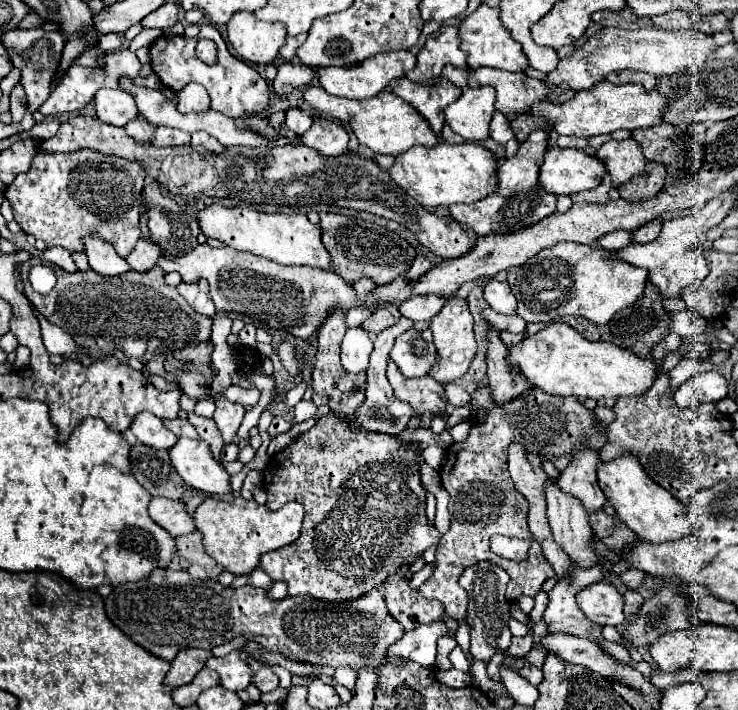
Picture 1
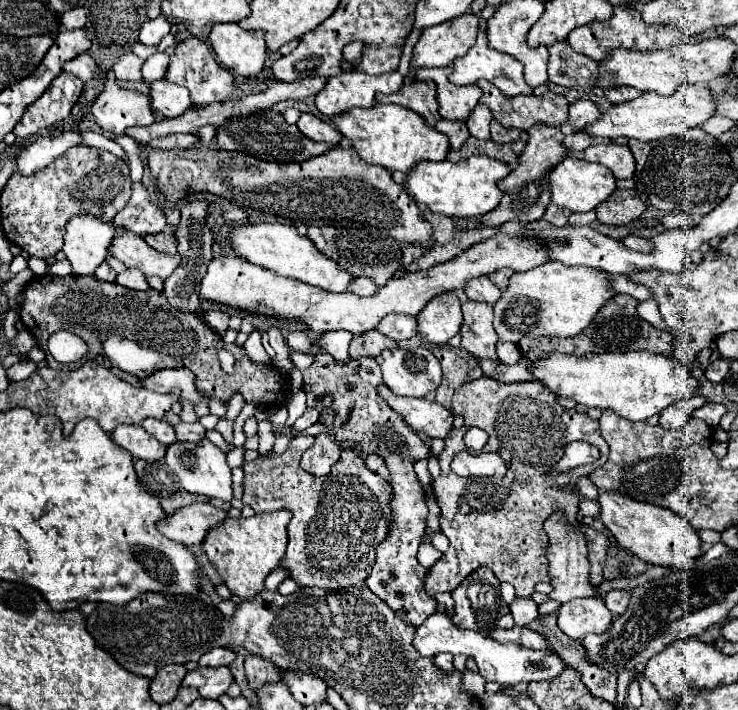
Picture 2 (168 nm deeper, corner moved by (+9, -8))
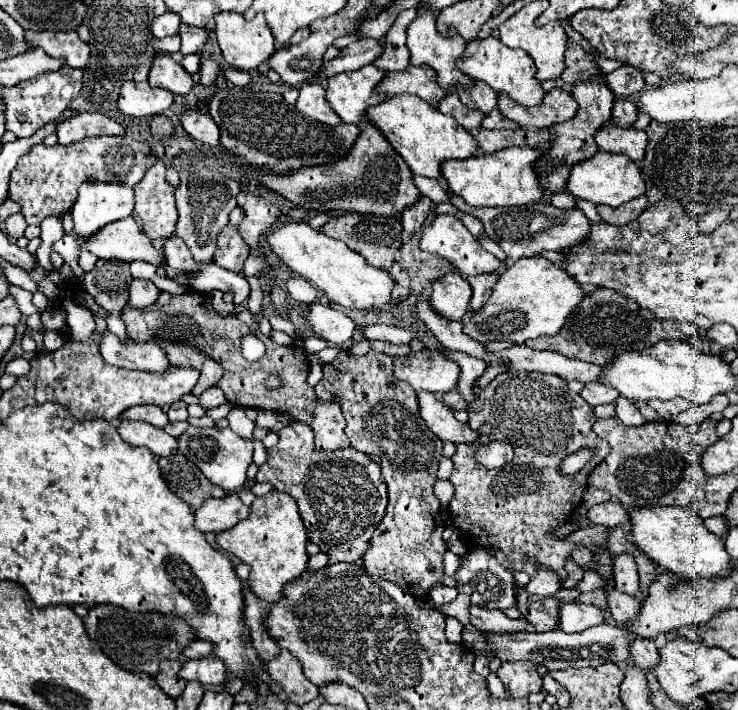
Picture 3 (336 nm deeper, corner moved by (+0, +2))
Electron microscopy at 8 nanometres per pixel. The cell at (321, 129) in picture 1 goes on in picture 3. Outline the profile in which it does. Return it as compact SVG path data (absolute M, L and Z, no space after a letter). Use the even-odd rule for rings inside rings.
M306 82L300 86L300 96L296 100L296 108L318 122L324 122L328 126L338 126L342 120L336 116L336 112L332 112L332 108L328 108L324 94L326 94L326 90L322 88L322 84Z

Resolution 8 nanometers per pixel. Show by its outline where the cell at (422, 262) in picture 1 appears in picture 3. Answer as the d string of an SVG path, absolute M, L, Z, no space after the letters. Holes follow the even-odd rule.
M420 196L412 206L408 206L406 210L402 210L400 220L402 220L402 224L404 224L404 230L410 232L410 234L412 234L412 232L418 232L418 230L422 228L424 220L426 220L428 214L430 214L430 206L432 206L430 198L428 198L428 196Z

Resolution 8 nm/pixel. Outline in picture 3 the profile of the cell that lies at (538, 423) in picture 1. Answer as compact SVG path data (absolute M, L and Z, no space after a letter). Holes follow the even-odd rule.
M504 372L504 374L496 376L486 388L474 388L474 394L476 394L476 402L468 406L470 428L478 430L484 422L488 422L492 426L492 430L490 430L490 434L480 436L480 444L488 444L490 440L504 440L510 446L514 446L514 460L510 464L506 464L504 468L490 470L490 468L484 468L474 458L474 446L458 444L456 446L458 450L452 458L454 470L450 476L450 482L454 484L454 496L450 500L452 522L458 526L462 536L466 536L466 542L470 546L490 548L506 570L524 570L532 576L532 574L536 574L536 564L526 564L524 560L534 558L538 564L544 564L544 566L552 568L554 572L560 572L560 576L568 578L568 574L564 570L564 562L566 562L566 558L570 558L572 550L580 544L590 550L594 550L598 544L606 548L608 534L610 534L610 530L604 526L582 528L566 538L558 538L552 532L554 528L562 526L574 514L576 506L580 506L582 492L588 484L586 482L588 474L610 452L608 442L604 442L602 438L598 438L592 432L592 424L596 422L592 406L588 402L584 402L584 398L580 394L572 392L568 388L568 382L562 380L560 376L538 374L538 372ZM582 448L592 448L596 452L594 458L578 474L572 474L572 476L560 474L562 460Z

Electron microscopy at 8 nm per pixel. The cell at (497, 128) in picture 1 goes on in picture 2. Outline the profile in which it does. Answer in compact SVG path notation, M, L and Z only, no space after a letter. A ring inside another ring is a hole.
M479 104L479 106L471 112L471 116L469 116L469 120L467 120L467 128L469 128L471 136L475 136L475 138L479 138L479 140L489 140L489 138L491 138L491 132L489 132L491 120L493 120L493 118L491 118L491 110L489 110L487 106Z

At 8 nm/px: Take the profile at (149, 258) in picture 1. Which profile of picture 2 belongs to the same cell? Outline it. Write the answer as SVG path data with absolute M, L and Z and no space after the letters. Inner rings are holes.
M125 268L121 274L117 274L117 284L127 286L131 290L147 290L149 288L147 278L139 270L131 270L131 268Z

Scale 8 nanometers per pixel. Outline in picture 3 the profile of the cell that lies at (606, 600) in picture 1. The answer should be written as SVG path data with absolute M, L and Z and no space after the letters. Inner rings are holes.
M562 604L560 606L560 616L558 616L558 628L562 632L582 632L586 628L598 626L604 622L604 612L590 606L590 604Z

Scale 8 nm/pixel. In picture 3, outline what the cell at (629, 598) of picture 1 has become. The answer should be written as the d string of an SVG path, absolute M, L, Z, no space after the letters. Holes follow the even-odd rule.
M624 552L624 554L616 556L614 580L616 580L616 588L620 592L632 594L632 596L638 592L638 570L636 570L636 562L634 562L632 554Z

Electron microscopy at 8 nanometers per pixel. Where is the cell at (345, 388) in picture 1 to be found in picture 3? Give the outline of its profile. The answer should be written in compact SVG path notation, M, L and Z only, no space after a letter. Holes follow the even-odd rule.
M340 352L338 354L338 358L334 360L334 362L330 362L330 364L324 364L324 376L322 376L322 380L316 384L316 388L314 388L314 392L316 392L316 400L318 402L336 402L336 404L340 404L340 408L342 408L342 414L344 414L344 418L346 418L346 436L350 438L350 444L356 448L356 450L362 450L364 454L378 454L380 456L380 468L382 468L382 476L384 476L384 480L386 480L386 486L388 486L388 506L386 506L386 514L384 514L384 518L382 518L382 522L376 526L376 532L372 534L372 540L368 542L368 552L364 554L364 568L368 570L368 572L372 572L372 574L378 574L378 576L382 576L382 578L386 578L386 580L390 580L390 582L394 582L394 584L398 584L404 592L408 592L410 596L414 596L414 598L426 598L428 596L428 592L430 592L430 588L432 586L438 586L438 584L442 584L442 574L444 574L444 552L446 552L446 542L444 542L444 538L442 538L442 534L444 534L444 522L442 522L442 516L440 516L440 502L438 502L438 498L434 496L434 482L436 482L436 470L438 470L438 464L440 464L440 458L442 458L442 440L438 438L438 436L432 436L432 430L424 424L424 420L422 420L422 416L420 416L420 410L418 410L418 394L416 394L416 390L410 386L410 384L404 384L402 380L398 380L396 376L394 376L394 358L390 358L390 356L386 356L386 354L380 354L380 352L368 352L366 356L352 356L350 352Z

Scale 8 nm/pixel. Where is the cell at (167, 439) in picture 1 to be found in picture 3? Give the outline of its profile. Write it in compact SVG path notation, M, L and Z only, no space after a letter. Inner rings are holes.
M122 420L118 426L118 434L130 446L144 446L150 452L154 452L156 456L172 456L178 452L176 438L152 424Z

